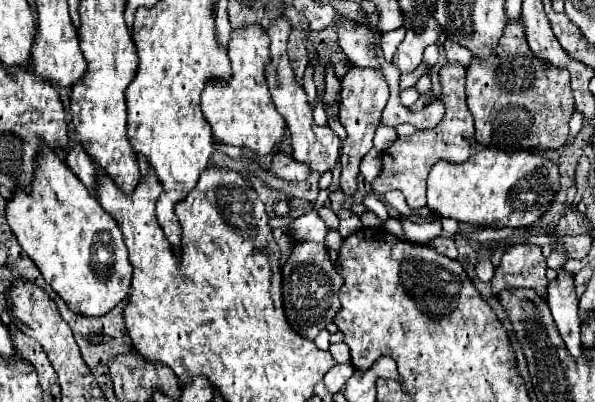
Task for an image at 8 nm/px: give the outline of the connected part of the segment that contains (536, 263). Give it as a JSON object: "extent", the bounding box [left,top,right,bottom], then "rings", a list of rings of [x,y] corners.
{"extent":[492,246,548,296],"rings":[[[510,246],[492,278],[492,292],[498,296],[498,290],[504,286],[532,286],[538,294],[544,296],[548,286],[546,268],[546,258],[542,256],[540,246]]]}

